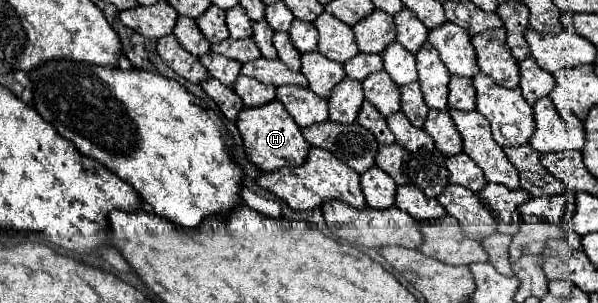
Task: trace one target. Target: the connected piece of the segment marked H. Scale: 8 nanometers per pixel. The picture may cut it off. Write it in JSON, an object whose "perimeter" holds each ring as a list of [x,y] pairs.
{"perimeter":[[[274,99],[262,107],[244,107],[236,119],[236,125],[242,133],[244,147],[252,163],[262,167],[264,171],[278,171],[282,167],[298,167],[306,159],[310,149],[308,141],[304,141],[300,127],[284,109],[284,105]]]}

